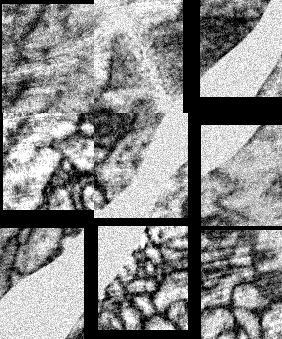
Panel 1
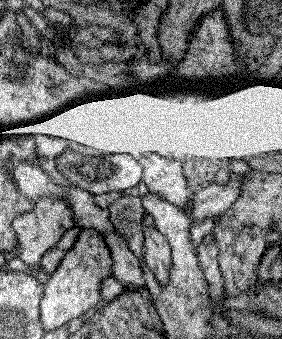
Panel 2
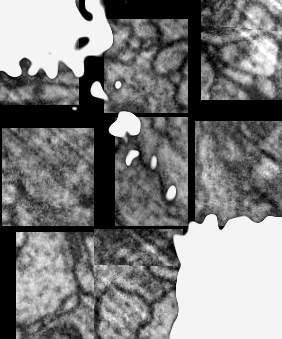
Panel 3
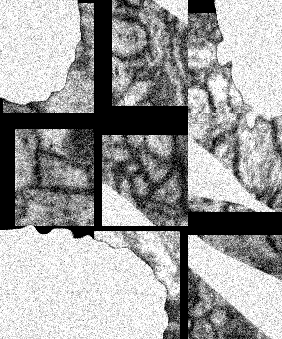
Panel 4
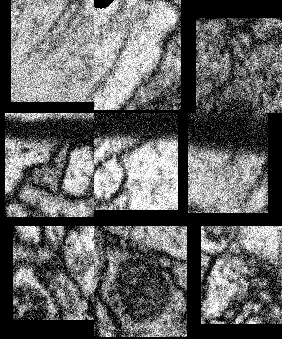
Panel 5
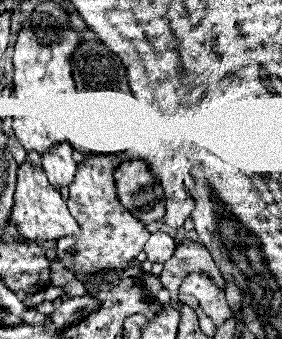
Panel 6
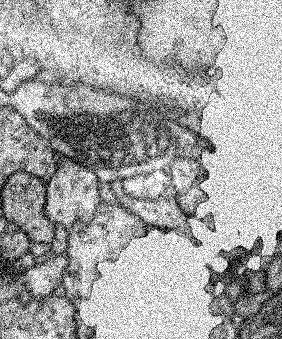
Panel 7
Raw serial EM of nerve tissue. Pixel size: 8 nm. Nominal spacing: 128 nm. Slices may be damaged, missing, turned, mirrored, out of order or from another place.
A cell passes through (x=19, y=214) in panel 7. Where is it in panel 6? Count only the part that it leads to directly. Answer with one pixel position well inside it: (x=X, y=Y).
(x=41, y=211)

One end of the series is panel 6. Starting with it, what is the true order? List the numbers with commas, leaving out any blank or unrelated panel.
6, 1, 4, 5, 7, 3, 2

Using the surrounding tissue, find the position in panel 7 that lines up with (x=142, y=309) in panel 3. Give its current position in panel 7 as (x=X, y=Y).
(x=42, y=197)

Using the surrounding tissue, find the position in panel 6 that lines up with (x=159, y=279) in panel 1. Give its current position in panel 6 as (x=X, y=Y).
(x=141, y=284)

